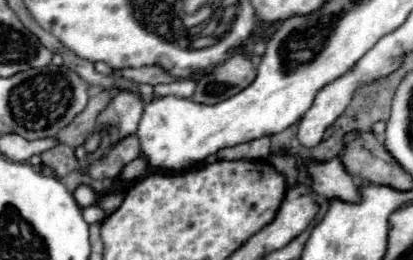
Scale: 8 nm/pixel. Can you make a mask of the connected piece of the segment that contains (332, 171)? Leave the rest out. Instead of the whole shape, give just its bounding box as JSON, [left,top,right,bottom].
[307,159,367,203]

